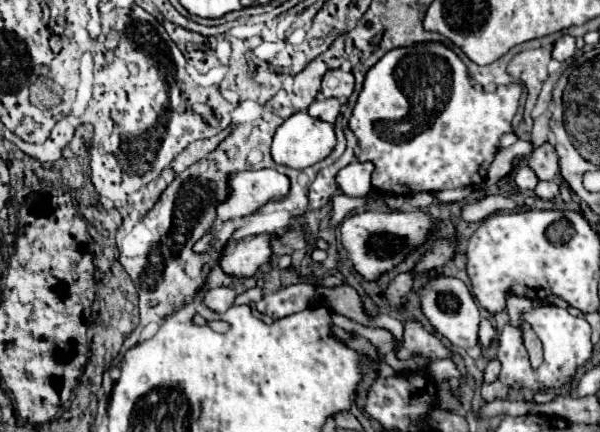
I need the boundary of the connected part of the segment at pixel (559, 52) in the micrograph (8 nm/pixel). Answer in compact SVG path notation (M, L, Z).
M571 35L559 37L555 47L553 47L553 59L567 61L573 53L575 53L575 37L571 37Z

